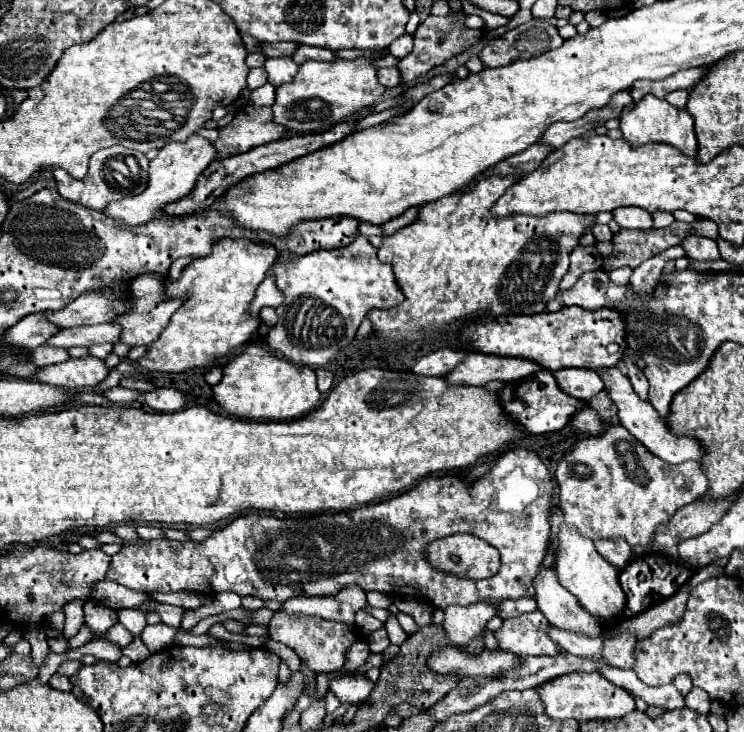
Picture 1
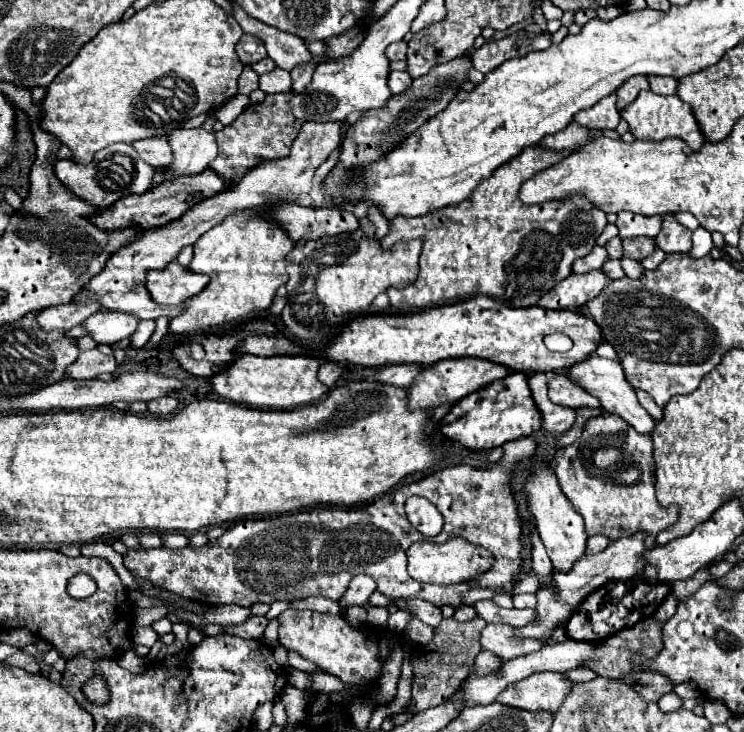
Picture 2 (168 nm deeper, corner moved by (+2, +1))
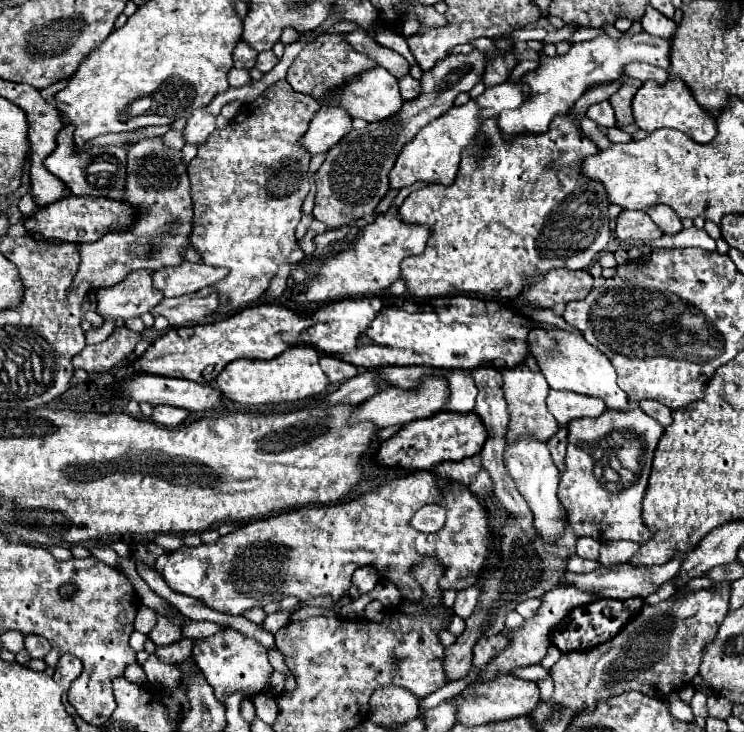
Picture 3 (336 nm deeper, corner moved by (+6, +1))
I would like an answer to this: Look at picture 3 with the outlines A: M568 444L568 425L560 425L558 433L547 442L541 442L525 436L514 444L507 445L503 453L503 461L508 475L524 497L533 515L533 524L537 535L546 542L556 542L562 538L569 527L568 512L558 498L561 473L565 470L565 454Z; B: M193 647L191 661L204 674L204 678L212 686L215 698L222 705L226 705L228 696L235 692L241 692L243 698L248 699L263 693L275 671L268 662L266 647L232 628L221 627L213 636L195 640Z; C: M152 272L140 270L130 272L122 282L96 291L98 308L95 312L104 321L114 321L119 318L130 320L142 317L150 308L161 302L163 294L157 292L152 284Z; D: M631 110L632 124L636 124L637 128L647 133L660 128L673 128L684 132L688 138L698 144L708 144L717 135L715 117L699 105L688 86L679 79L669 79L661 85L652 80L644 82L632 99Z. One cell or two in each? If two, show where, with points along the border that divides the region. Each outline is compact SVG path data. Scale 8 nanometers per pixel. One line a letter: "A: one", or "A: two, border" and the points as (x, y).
A: two, border (546, 442), (551, 460), (560, 473)
B: one
C: one
D: one

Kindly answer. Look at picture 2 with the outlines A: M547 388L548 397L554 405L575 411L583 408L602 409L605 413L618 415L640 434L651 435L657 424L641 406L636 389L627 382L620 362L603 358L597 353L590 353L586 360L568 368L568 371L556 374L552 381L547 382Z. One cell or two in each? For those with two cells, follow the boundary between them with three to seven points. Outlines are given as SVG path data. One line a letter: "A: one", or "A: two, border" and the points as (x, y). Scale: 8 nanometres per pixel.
A: two, border (564, 372), (572, 381), (594, 395), (598, 399), (601, 408)

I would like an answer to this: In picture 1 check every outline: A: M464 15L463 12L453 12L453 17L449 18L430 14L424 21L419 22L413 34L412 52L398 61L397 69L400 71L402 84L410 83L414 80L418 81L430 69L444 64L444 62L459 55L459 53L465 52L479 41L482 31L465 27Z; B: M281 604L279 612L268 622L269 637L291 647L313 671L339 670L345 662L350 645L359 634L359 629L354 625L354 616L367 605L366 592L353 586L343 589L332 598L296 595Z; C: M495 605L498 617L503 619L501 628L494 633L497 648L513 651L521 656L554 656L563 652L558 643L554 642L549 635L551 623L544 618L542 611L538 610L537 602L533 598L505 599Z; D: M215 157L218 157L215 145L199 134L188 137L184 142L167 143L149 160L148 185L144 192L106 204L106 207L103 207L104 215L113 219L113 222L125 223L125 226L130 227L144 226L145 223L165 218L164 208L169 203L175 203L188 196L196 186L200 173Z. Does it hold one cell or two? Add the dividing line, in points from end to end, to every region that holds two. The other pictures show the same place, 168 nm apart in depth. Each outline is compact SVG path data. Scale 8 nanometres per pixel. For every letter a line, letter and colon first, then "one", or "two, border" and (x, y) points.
A: one
B: two, border (278, 612), (305, 614), (353, 624)
C: two, border (536, 609), (519, 615), (503, 620)
D: one

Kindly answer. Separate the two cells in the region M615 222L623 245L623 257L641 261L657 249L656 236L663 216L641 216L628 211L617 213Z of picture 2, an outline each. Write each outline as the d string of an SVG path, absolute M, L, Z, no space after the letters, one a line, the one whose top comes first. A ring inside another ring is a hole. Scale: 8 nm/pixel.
M628 211L617 213L615 222L622 241L629 238L656 238L661 229L663 216L641 216Z
M637 237L629 238L622 242L623 257L641 261L657 249L655 238Z

